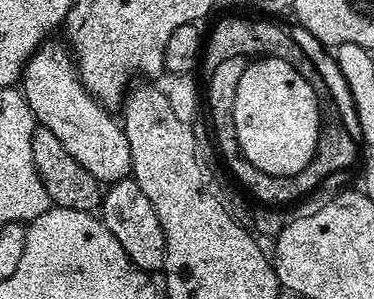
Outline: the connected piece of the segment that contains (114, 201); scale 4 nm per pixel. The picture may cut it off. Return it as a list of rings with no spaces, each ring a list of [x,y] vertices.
[[[133,178],[119,180],[110,185],[101,196],[101,219],[106,228],[121,242],[127,257],[134,262],[141,272],[155,274],[162,269],[163,259],[167,253],[165,234],[161,230],[161,222],[157,218],[157,210],[153,210],[153,202],[141,194],[141,186]]]

